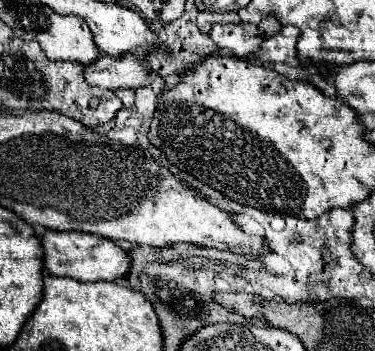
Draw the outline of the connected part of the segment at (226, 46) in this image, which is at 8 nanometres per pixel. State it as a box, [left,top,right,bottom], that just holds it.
[210,23,262,57]

